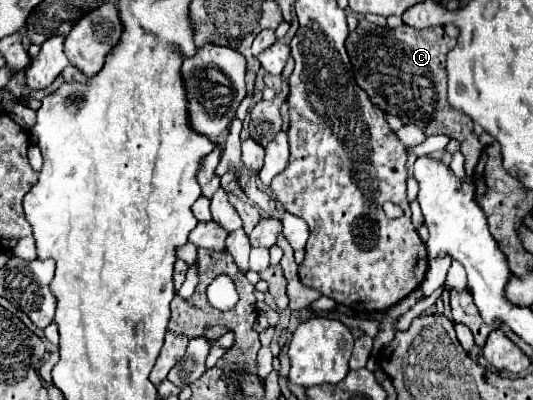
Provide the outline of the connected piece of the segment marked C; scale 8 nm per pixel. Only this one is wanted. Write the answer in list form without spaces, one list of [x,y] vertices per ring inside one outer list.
[[[360,19],[358,27],[350,31],[346,39],[346,51],[354,67],[356,83],[368,93],[370,101],[384,113],[422,127],[426,135],[444,133],[458,139],[462,143],[462,155],[466,157],[466,175],[472,177],[482,145],[472,131],[472,119],[454,111],[446,99],[446,55],[454,45],[456,39],[448,37],[442,27],[412,29],[400,25],[388,29],[376,27],[366,19]]]

